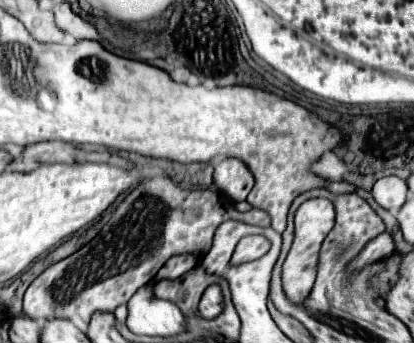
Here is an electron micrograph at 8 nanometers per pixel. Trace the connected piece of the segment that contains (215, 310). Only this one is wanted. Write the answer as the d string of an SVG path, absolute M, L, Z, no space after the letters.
M218 284L209 286L202 295L199 303L199 314L207 320L215 318L221 312L223 306L223 295Z

